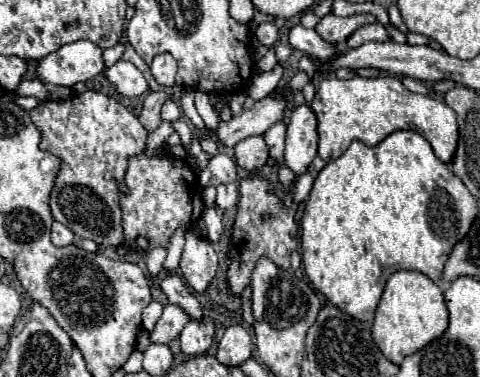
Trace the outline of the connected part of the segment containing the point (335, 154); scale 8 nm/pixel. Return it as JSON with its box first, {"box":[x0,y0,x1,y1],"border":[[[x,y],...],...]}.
{"box":[310,77,458,165],"border":[[[326,77],[322,79],[316,97],[310,105],[318,117],[318,155],[324,161],[338,159],[354,139],[362,141],[368,147],[374,147],[398,129],[410,129],[420,133],[432,145],[436,157],[442,163],[450,165],[454,159],[458,145],[456,113],[440,99],[408,91],[400,79],[354,77],[344,81],[338,77]]]}

